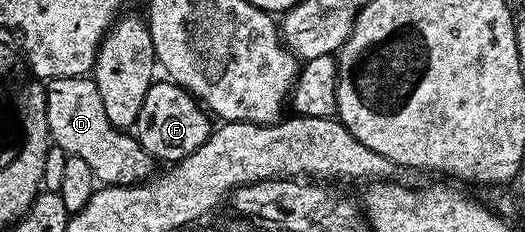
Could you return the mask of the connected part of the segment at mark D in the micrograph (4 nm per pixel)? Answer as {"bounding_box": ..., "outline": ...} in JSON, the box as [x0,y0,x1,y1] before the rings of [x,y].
{"bounding_box":[46,76,154,185],"outline":[[[89,76],[48,81],[46,112],[50,141],[63,149],[66,156],[83,158],[102,185],[140,184],[154,175],[153,156],[143,150],[134,135],[111,126],[111,118],[107,118],[107,110],[103,110],[103,98],[99,98],[97,83]]]}

